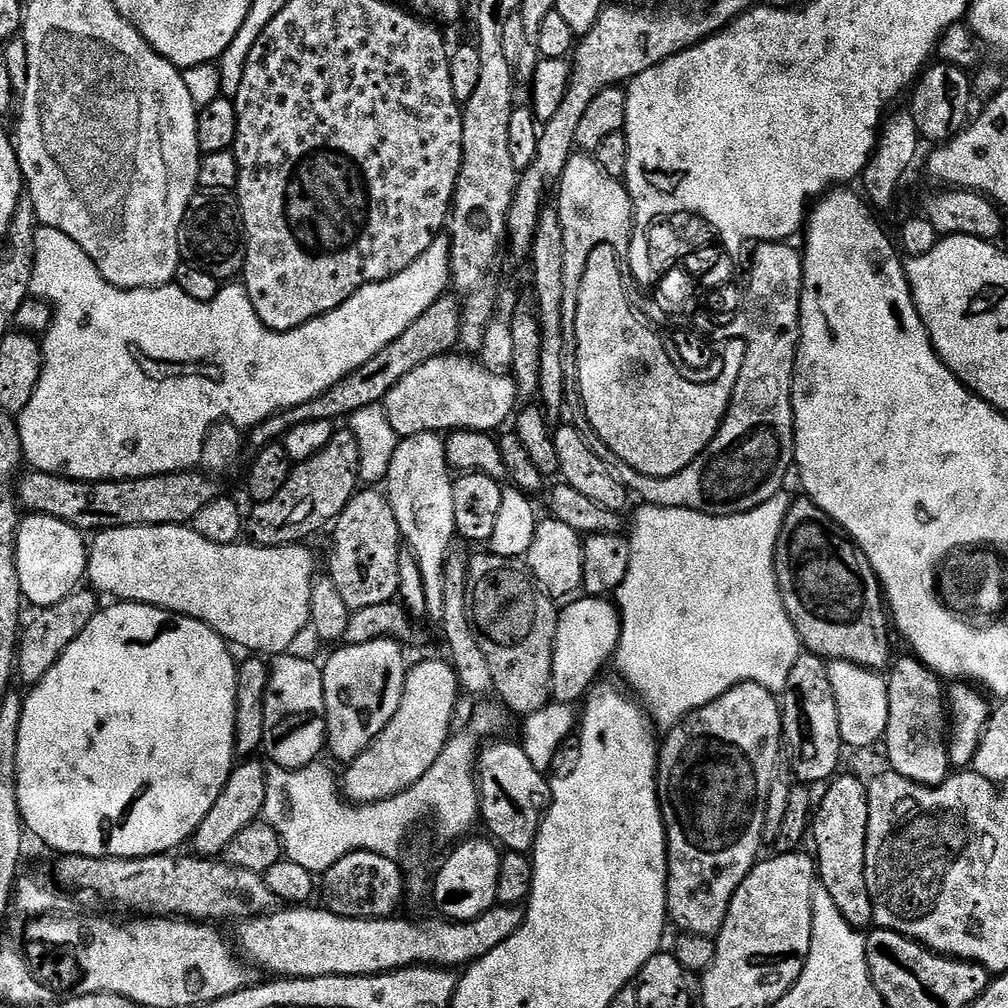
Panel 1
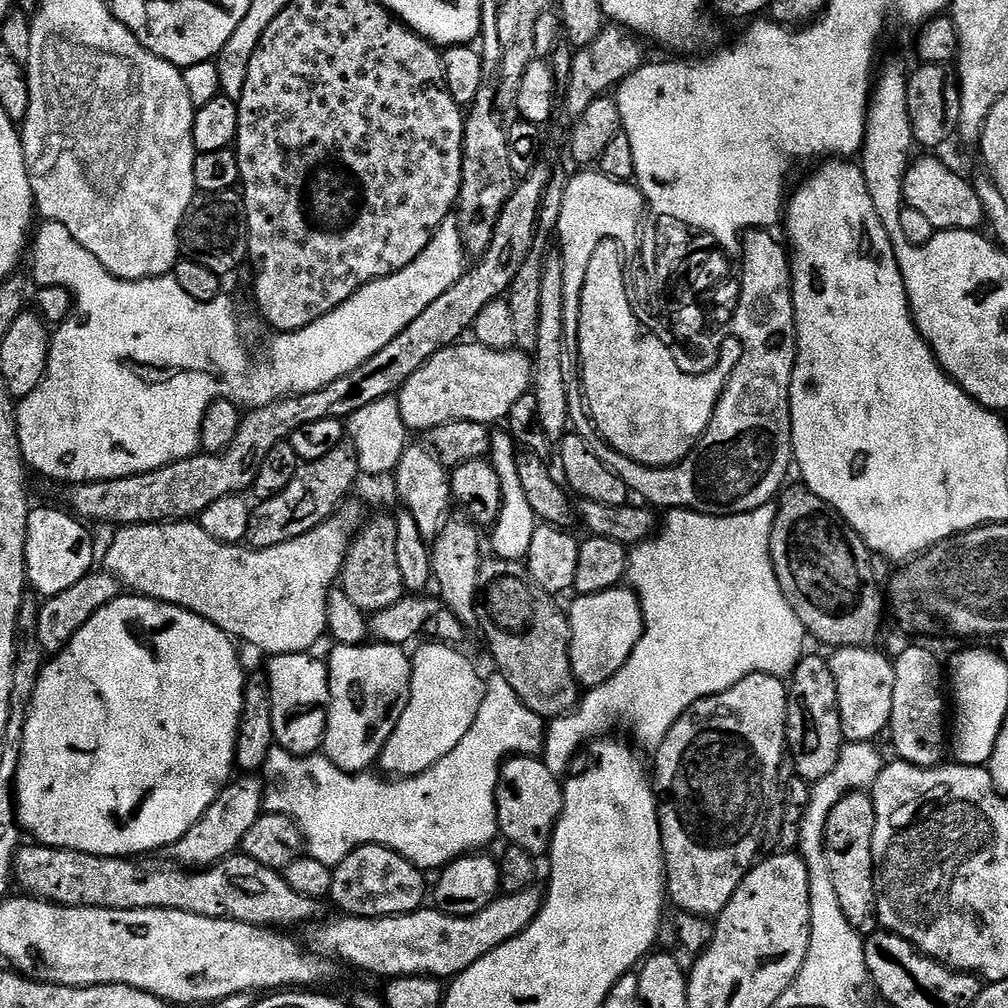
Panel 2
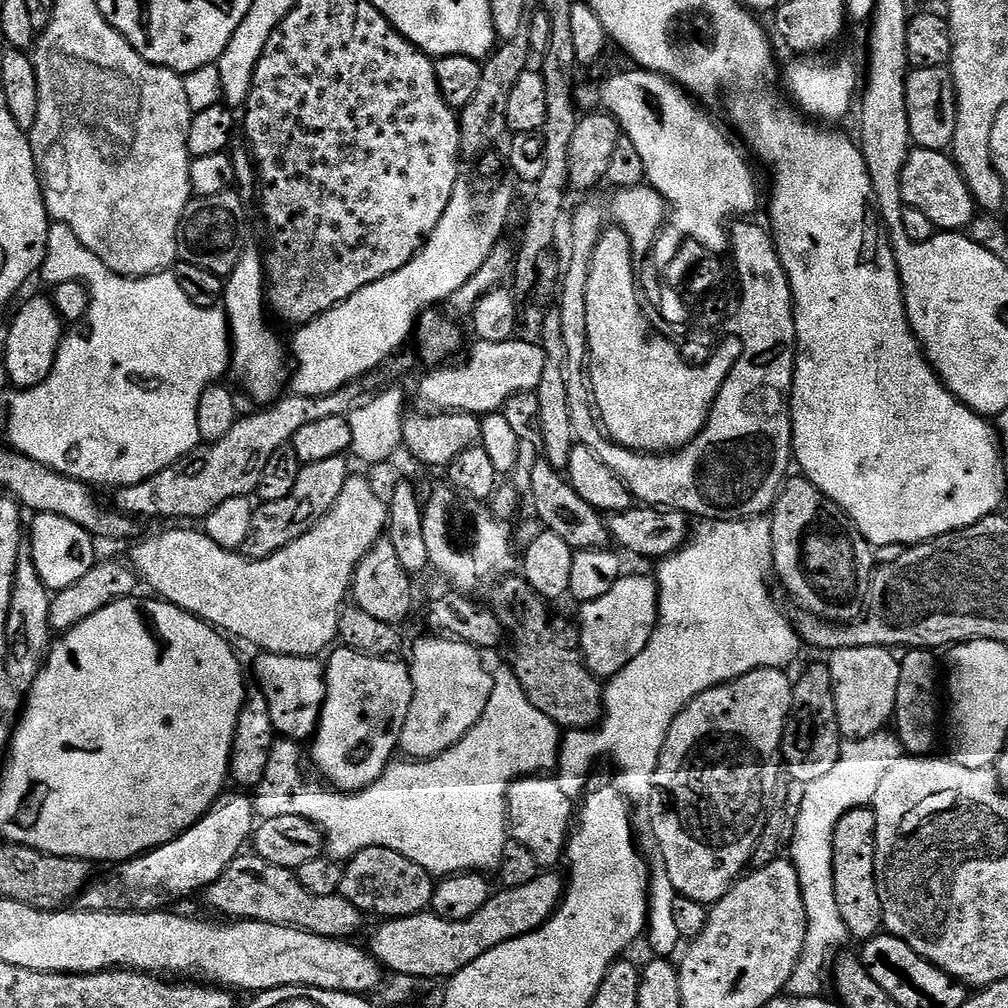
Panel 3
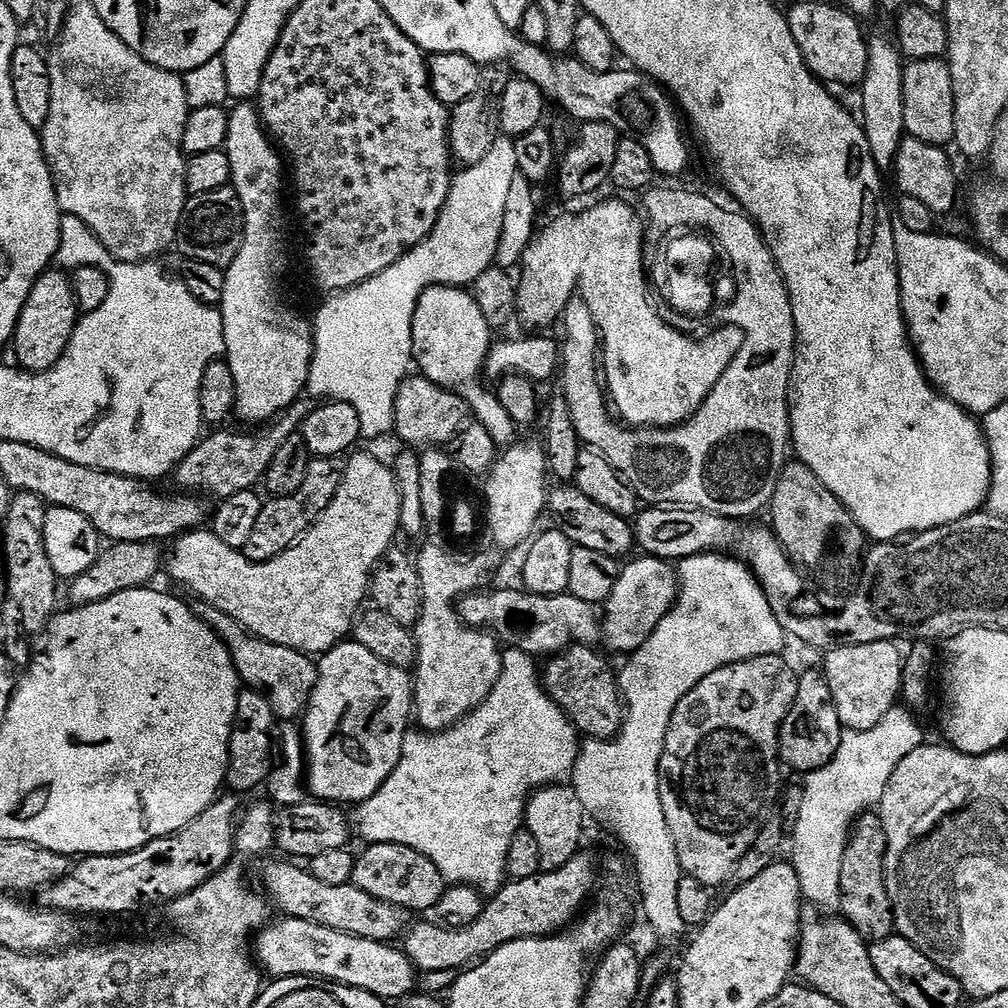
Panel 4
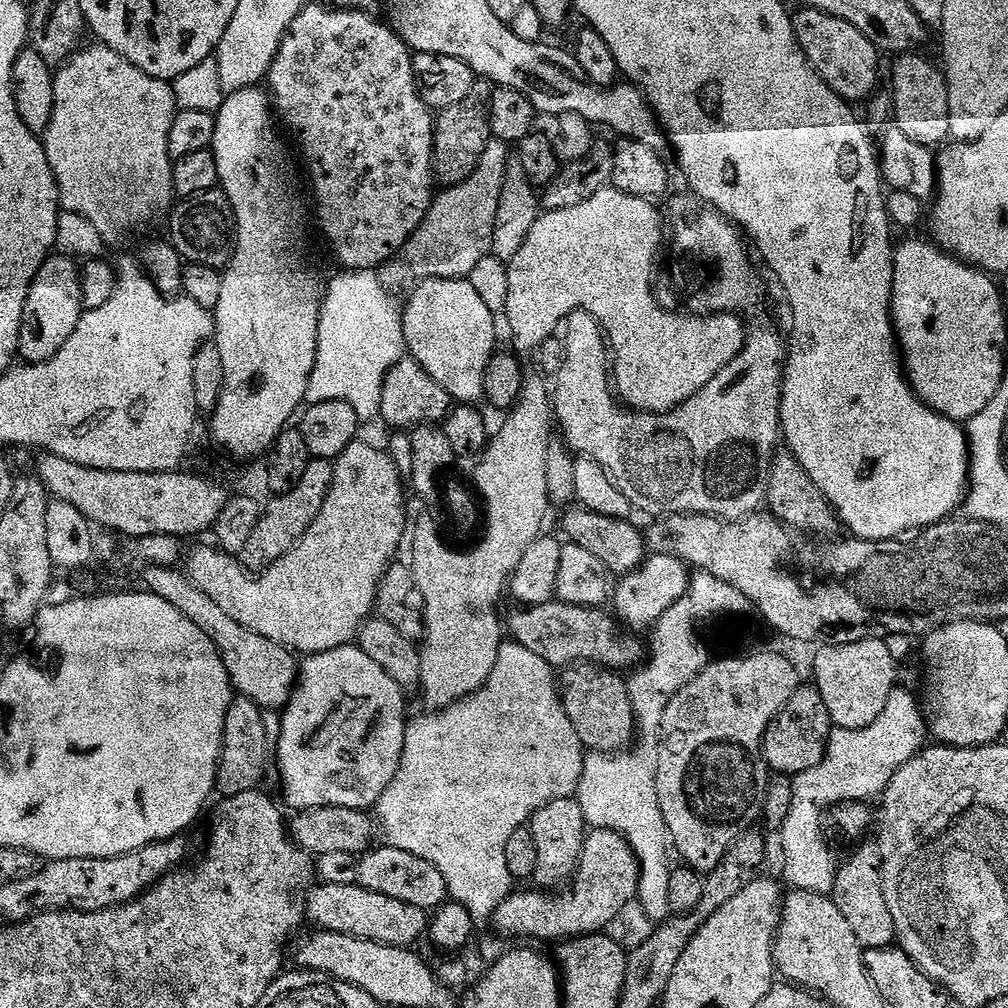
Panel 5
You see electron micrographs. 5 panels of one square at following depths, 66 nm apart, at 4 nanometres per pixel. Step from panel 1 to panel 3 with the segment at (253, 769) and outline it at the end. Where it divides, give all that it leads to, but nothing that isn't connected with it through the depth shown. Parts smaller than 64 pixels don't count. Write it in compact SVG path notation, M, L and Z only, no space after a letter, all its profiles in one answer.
M225 790L220 797L208 807L207 812L186 829L179 832L173 840L167 840L165 844L159 844L149 852L141 852L139 856L131 857L119 865L120 873L109 880L97 879L89 883L78 897L81 909L92 914L110 912L113 910L131 910L133 912L154 912L163 909L171 900L180 900L183 896L192 896L195 892L203 893L211 884L218 882L222 874L234 862L234 858L245 851L244 843L251 841L254 829L258 823L256 805L253 797L247 791Z

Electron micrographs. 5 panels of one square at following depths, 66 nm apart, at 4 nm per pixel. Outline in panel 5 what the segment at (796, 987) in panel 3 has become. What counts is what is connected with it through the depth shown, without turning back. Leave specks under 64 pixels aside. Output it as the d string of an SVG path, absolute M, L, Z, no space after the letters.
M903 686L892 689L890 698L886 698L886 710L870 722L870 726L858 730L846 730L836 728L832 737L828 739L828 749L818 766L814 766L809 772L802 772L792 781L793 804L790 806L789 816L785 820L782 829L784 835L784 876L792 883L793 889L801 892L831 893L836 881L837 861L832 861L832 852L824 841L824 824L820 821L820 808L831 809L837 804L849 802L868 802L871 796L879 797L884 789L898 774L898 770L906 762L915 758L917 752L925 747L926 725L924 713L918 707L918 700L911 696Z

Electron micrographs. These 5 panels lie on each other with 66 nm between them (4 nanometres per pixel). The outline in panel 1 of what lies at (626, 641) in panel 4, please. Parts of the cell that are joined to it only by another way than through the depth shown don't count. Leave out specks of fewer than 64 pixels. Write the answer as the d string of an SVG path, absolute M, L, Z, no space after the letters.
M581 595L559 609L556 618L556 641L552 651L552 700L575 705L589 695L600 671L615 657L620 647L620 609L611 599Z

